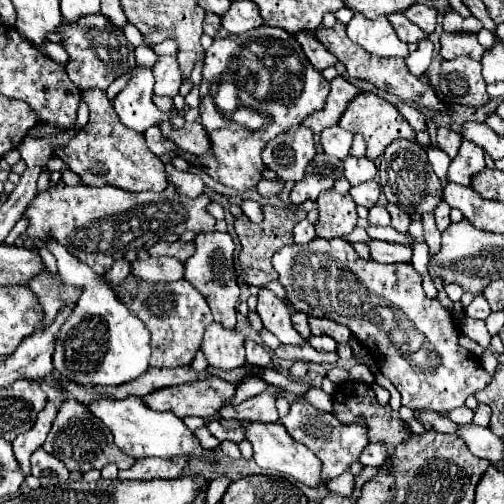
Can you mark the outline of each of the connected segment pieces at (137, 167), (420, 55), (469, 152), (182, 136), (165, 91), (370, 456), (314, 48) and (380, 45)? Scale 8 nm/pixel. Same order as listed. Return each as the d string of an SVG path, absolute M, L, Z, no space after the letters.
M103 90L81 92L81 98L89 106L89 122L69 142L67 148L57 150L57 156L69 166L69 170L79 174L87 186L109 184L109 186L117 186L129 192L143 192L143 190L161 192L169 184L165 164L147 148L145 136L125 128L117 120L117 114L113 112L113 106L107 100Z
M425 38L417 44L417 50L405 58L405 64L413 74L423 74L429 68L431 58L433 58L433 44L429 38Z
M463 138L459 154L449 166L447 180L461 186L471 186L473 176L479 174L483 168L485 168L485 150L475 142Z
M169 120L161 122L161 130L163 134L173 140L179 148L193 152L193 154L205 154L211 150L211 140L207 130L203 128L203 124L193 122L193 124L185 124L181 130L171 130Z
M161 56L153 66L155 76L155 94L173 98L181 88L181 72L175 56Z
M369 444L369 446L361 452L359 462L361 462L363 466L381 466L383 460L385 460L385 456L387 456L387 452L385 452L383 444Z
M297 32L295 40L303 46L303 52L309 58L309 62L315 66L315 70L323 72L325 68L337 64L337 58L331 52L327 52L325 46L311 32Z
M357 12L351 18L351 22L347 24L347 36L355 44L363 46L369 54L375 54L375 56L387 56L387 58L401 56L401 58L405 58L409 54L407 44L397 38L387 16L379 16L375 20L369 20Z

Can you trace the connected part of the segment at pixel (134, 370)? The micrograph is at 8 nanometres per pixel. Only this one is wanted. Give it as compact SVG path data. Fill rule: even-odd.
M47 236L43 242L45 248L57 258L61 280L81 290L77 312L73 312L73 316L63 324L55 344L55 370L63 378L83 386L119 386L143 376L151 360L151 332L147 326L117 298L105 276L93 272L57 240Z

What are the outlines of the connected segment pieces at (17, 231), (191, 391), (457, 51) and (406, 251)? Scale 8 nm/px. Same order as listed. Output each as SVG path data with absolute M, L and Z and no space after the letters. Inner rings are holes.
M22 216L17 223L15 224L14 228L11 230L9 235L4 240L4 244L7 244L7 246L13 245L16 239L19 238L19 236L25 232L25 230L28 227L28 218L26 216Z
M209 376L175 388L159 388L157 392L145 396L145 404L153 410L169 410L179 418L213 418L225 404L229 404L229 400L233 400L233 396L235 384L219 376Z
M443 32L443 36L441 36L441 56L443 56L443 60L455 60L459 56L481 60L483 54L485 54L485 48L477 42L475 34L449 36L447 32Z
M381 240L369 242L371 248L371 258L383 264L395 264L395 262L411 262L413 250L411 246L401 246L401 244L387 244Z

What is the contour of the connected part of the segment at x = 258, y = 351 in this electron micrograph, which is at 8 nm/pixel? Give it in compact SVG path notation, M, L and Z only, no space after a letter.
M245 340L245 352L247 352L247 364L253 368L265 368L271 364L269 352L263 346L255 344L253 340Z

